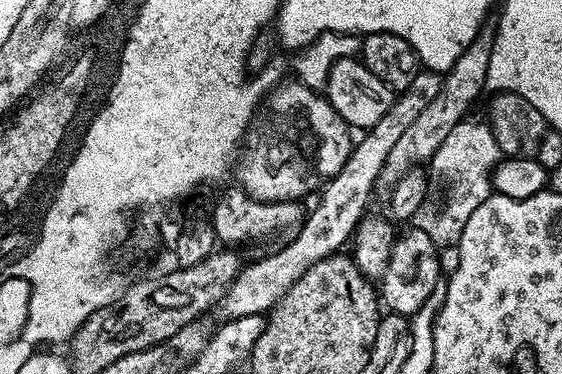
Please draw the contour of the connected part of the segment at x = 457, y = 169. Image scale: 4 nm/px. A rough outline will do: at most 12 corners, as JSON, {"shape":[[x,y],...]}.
{"shape":[[459,122],[430,169],[447,182],[439,214],[412,225],[438,249],[456,247],[492,195],[501,147],[488,123]]}

